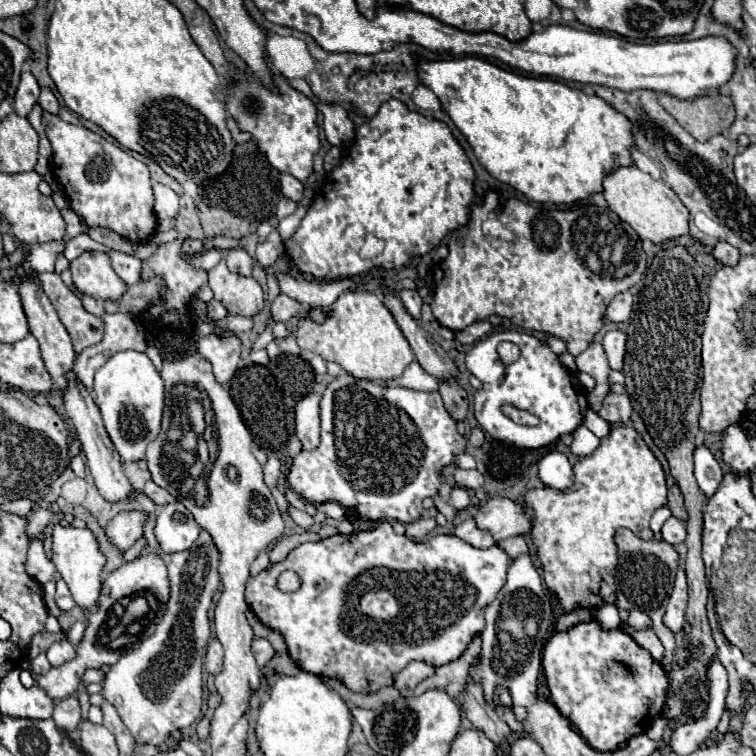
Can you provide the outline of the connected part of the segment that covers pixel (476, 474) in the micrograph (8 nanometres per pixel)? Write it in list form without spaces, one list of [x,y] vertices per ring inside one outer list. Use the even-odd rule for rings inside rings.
[[[456,469],[454,479],[460,487],[466,487],[466,489],[478,489],[484,483],[480,471],[468,471],[468,469]]]

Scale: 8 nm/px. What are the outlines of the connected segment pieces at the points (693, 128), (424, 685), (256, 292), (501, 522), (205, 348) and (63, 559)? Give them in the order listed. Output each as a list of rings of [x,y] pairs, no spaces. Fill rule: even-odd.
[[[668,93],[658,97],[664,109],[668,109],[668,113],[672,113],[676,121],[680,121],[680,125],[698,141],[708,141],[710,137],[724,133],[736,117],[732,99],[720,97],[720,93],[702,95],[692,101],[682,101]]]
[[[474,637],[472,643],[468,645],[468,649],[464,651],[464,655],[448,665],[442,665],[438,667],[436,675],[422,681],[416,689],[416,695],[424,693],[426,689],[440,689],[440,691],[446,691],[452,699],[456,699],[464,687],[464,683],[468,681],[468,669],[472,663],[476,663],[480,655],[480,637]]]
[[[224,259],[212,269],[212,291],[228,313],[254,317],[264,309],[262,287],[252,277],[240,277],[230,273]]]
[[[492,497],[488,499],[476,513],[474,517],[476,527],[490,531],[494,541],[502,541],[506,537],[522,535],[530,531],[530,513],[504,497]]]
[[[224,331],[220,335],[206,335],[198,339],[198,353],[212,363],[214,377],[220,383],[228,383],[238,367],[242,341],[234,331]]]
[[[56,525],[54,533],[54,547],[52,547],[52,561],[66,581],[66,585],[78,585],[78,589],[84,589],[84,609],[96,611],[98,609],[98,597],[102,593],[102,569],[106,565],[106,557],[98,547],[96,537],[90,529],[74,529],[74,527],[62,527]]]

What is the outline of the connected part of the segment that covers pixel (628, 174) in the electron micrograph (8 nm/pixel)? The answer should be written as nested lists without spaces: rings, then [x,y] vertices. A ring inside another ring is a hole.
[[[618,167],[604,179],[602,191],[608,207],[618,213],[622,221],[626,221],[642,239],[650,239],[652,243],[664,243],[668,239],[676,239],[688,233],[688,209],[678,199],[678,195],[664,185],[662,181],[652,179],[652,175],[642,173],[638,167]]]

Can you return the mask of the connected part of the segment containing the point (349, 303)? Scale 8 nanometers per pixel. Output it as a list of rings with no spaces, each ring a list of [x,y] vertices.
[[[348,291],[330,307],[334,315],[322,325],[314,321],[302,321],[296,331],[296,341],[300,349],[312,351],[326,361],[340,363],[350,375],[360,379],[398,379],[404,369],[414,361],[414,353],[400,331],[396,319],[384,305],[384,301],[370,291]]]

